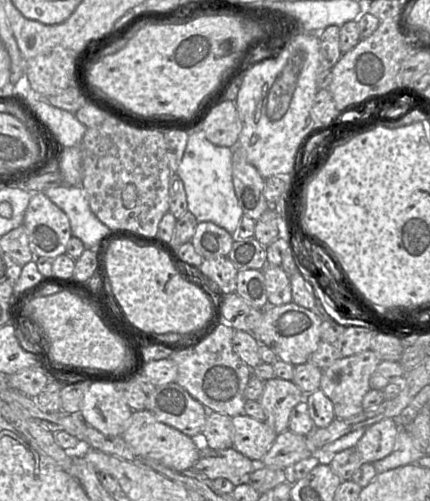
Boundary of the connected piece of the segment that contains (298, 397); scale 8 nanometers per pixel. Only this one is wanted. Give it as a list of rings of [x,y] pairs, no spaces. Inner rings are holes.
[[[280,378],[265,381],[264,390],[259,399],[266,423],[277,434],[288,429],[292,409],[305,399],[305,394],[293,382]]]

